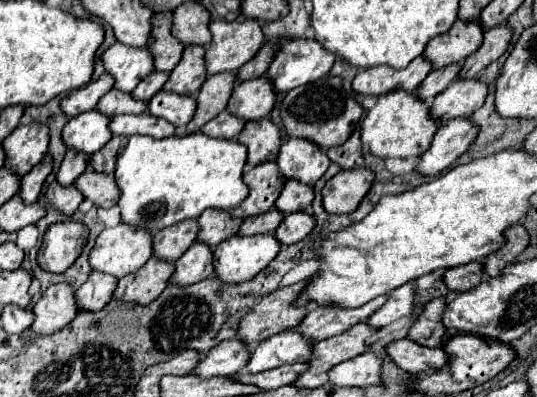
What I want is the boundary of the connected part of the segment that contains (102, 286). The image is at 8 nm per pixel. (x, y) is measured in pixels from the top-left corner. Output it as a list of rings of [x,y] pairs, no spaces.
[[[92,272],[90,278],[74,292],[78,310],[86,310],[86,312],[102,310],[112,300],[112,290],[116,288],[116,282],[118,280],[114,280],[108,274]]]

